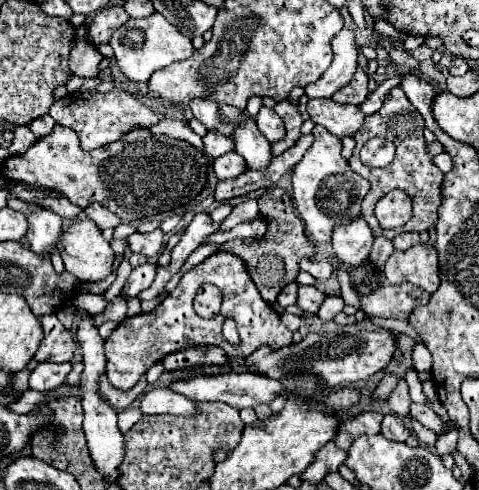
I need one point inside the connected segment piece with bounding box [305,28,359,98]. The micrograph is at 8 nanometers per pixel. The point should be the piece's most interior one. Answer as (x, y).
(345, 52)

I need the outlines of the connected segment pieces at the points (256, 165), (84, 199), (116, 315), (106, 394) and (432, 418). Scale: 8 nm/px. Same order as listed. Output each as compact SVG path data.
M245 118L239 122L231 134L235 142L235 152L239 152L251 170L265 168L267 162L271 162L271 144L265 140L265 136L257 130L255 118Z
M55 126L49 136L37 140L25 154L7 158L1 164L1 174L13 182L55 190L79 208L99 202L129 224L175 210L193 200L207 184L209 166L211 158L189 142L153 134L145 128L129 132L123 140L109 144L109 148L83 152L71 128Z
M119 296L108 303L105 310L93 317L93 323L98 328L107 321L121 323L127 317L127 303Z
M143 374L139 380L139 384L137 384L133 390L121 392L121 390L113 388L105 376L101 376L101 378L99 378L99 394L101 394L101 396L103 396L103 398L105 398L117 412L121 412L121 410L129 408L131 402L135 402L137 396L141 396L141 394L145 392L147 384L146 374Z
M411 404L409 416L411 416L413 420L421 422L425 428L437 432L437 434L439 434L441 430L445 430L445 424L441 422L441 418L439 418L429 406L425 406L425 404Z

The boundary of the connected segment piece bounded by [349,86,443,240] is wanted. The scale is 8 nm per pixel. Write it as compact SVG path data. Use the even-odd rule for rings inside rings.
M397 86L397 88L391 88L389 94L385 96L385 102L381 106L381 110L373 116L367 116L365 118L365 124L363 128L357 132L355 136L355 150L353 150L353 156L349 160L349 166L353 172L357 172L359 176L363 176L365 180L369 180L371 184L371 190L367 192L367 196L363 198L363 204L361 204L361 212L363 212L363 218L369 222L371 230L375 236L383 236L383 238L389 238L393 240L397 234L403 234L403 232L423 232L423 230L429 230L435 226L435 220L437 220L437 208L439 208L439 200L441 200L441 182L443 182L443 172L433 166L431 162L431 156L427 154L427 148L425 148L425 138L423 138L423 128L425 128L425 122L421 118L421 114L411 106L411 102L407 100L405 92ZM369 138L389 138L397 144L397 152L395 152L395 160L385 166L385 168L369 168L365 164L361 164L359 160L359 150L361 146L369 140ZM395 188L401 188L407 192L407 196L411 198L413 202L413 214L411 214L411 220L405 224L405 226L399 226L399 228L391 228L391 230L385 230L379 226L377 218L375 218L374 208L379 198L383 198L387 192L395 190Z

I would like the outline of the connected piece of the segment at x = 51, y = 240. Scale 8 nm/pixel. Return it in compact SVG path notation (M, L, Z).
M41 208L27 216L27 240L37 254L49 254L55 250L57 236L61 236L63 218L51 212L49 208Z

